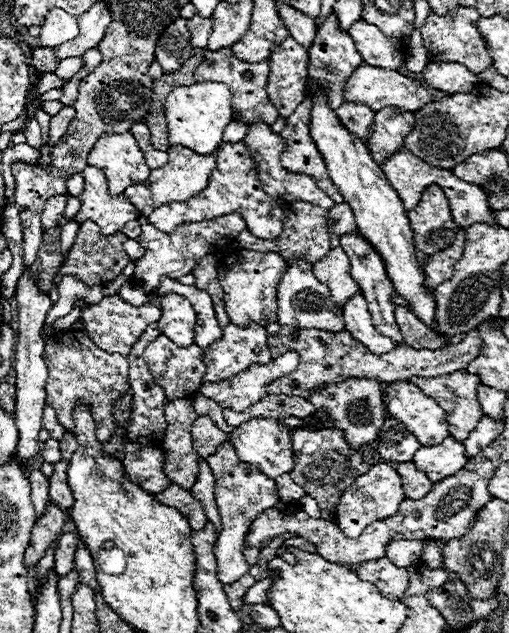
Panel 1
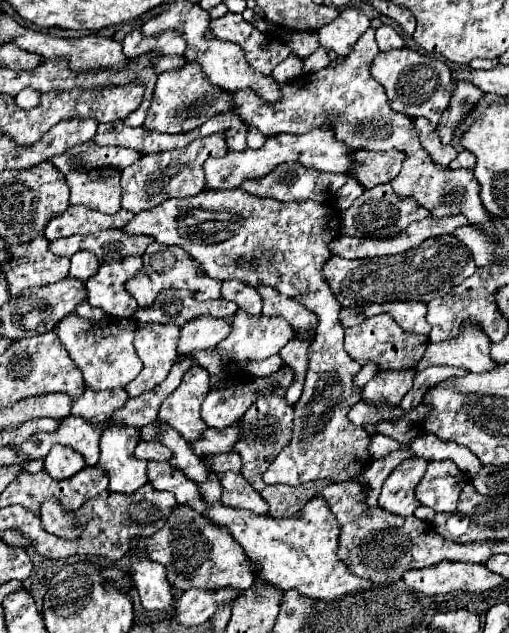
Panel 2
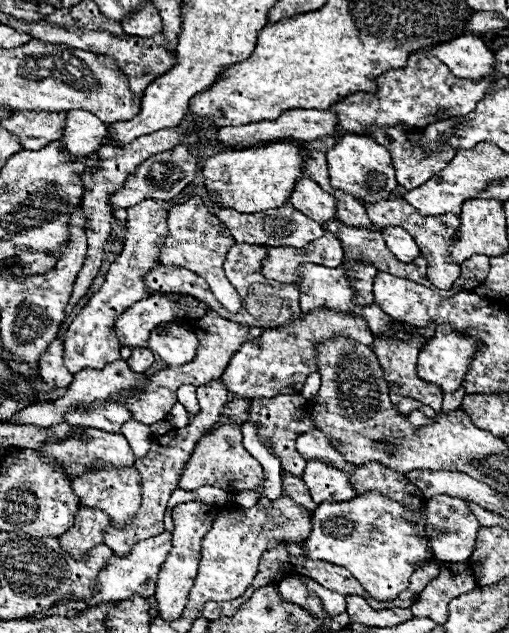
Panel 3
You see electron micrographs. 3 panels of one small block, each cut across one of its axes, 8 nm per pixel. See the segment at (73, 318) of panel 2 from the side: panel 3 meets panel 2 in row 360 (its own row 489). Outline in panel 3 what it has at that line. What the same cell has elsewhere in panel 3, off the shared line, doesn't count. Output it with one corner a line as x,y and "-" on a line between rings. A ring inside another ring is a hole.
134,466
130,468
92,468
90,472
84,472
82,476
72,480
72,488
80,498
82,506
88,508
98,508
104,510
112,522
116,524
126,524
132,520
132,516
140,508
140,480
138,480
138,470

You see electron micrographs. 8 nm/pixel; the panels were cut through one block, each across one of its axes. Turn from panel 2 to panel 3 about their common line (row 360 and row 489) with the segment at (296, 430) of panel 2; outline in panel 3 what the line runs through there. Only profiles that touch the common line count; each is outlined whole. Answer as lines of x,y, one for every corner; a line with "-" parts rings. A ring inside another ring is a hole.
308,460
304,468
306,486
316,504
322,502
346,502
358,496
350,484
350,472
342,472
330,464
322,464
322,460

